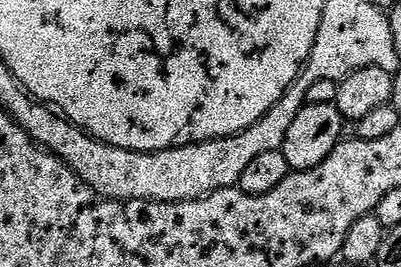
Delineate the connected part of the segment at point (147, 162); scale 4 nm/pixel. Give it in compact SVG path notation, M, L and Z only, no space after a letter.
M303 70L297 82L287 88L279 104L271 108L269 118L265 118L261 126L253 126L249 134L192 139L187 144L177 144L173 154L153 154L153 158L145 158L145 154L121 154L121 150L101 150L101 146L97 146L97 158L113 158L113 182L117 182L117 190L145 190L148 202L186 202L205 198L216 190L236 187L247 164L251 164L255 156L280 150L287 128L291 128L291 120L295 120L302 106L306 105L307 88L322 76L322 71Z

